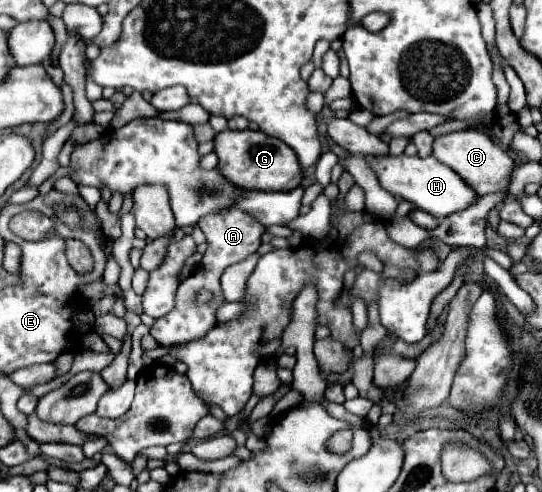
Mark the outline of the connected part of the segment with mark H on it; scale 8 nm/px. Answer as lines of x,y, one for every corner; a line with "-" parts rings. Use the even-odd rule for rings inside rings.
377,156
377,158
367,158
371,168
375,170
381,186
389,190
393,196
401,196
409,200
415,208
421,208
437,218
445,218
453,212
461,212
469,206
473,206
479,198
479,194
463,182
459,174
455,174
449,166
441,164
437,158
419,158
419,156

